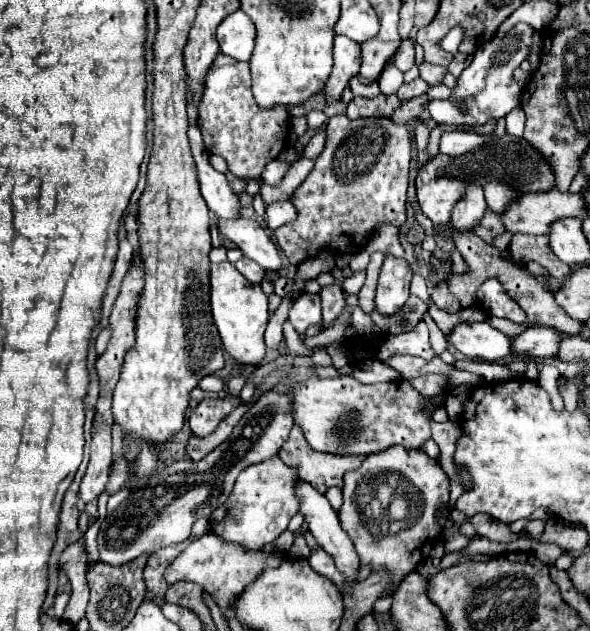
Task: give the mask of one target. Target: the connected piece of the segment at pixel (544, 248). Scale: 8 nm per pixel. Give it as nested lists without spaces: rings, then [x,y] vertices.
[[[521,233],[513,235],[509,249],[515,261],[519,263],[537,261],[541,267],[545,267],[551,273],[553,287],[557,289],[563,287],[565,277],[571,273],[571,267],[553,255],[547,235],[521,235]]]

